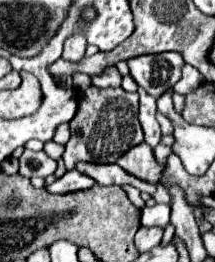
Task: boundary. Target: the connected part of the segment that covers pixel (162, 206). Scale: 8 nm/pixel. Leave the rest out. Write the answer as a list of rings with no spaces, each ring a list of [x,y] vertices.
[[[156,203],[154,207],[144,207],[142,209],[142,225],[152,227],[166,227],[170,223],[170,207],[166,203]]]

